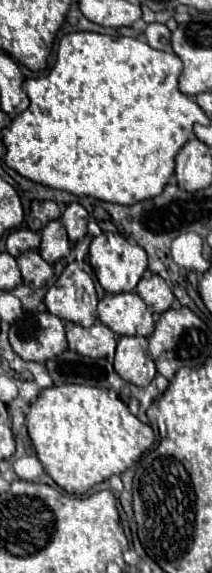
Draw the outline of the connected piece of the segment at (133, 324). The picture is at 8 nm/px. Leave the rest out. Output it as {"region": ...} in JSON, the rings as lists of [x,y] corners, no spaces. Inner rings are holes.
{"region":[[[136,292],[106,294],[97,305],[97,317],[118,336],[144,336],[154,332],[154,318]]]}

